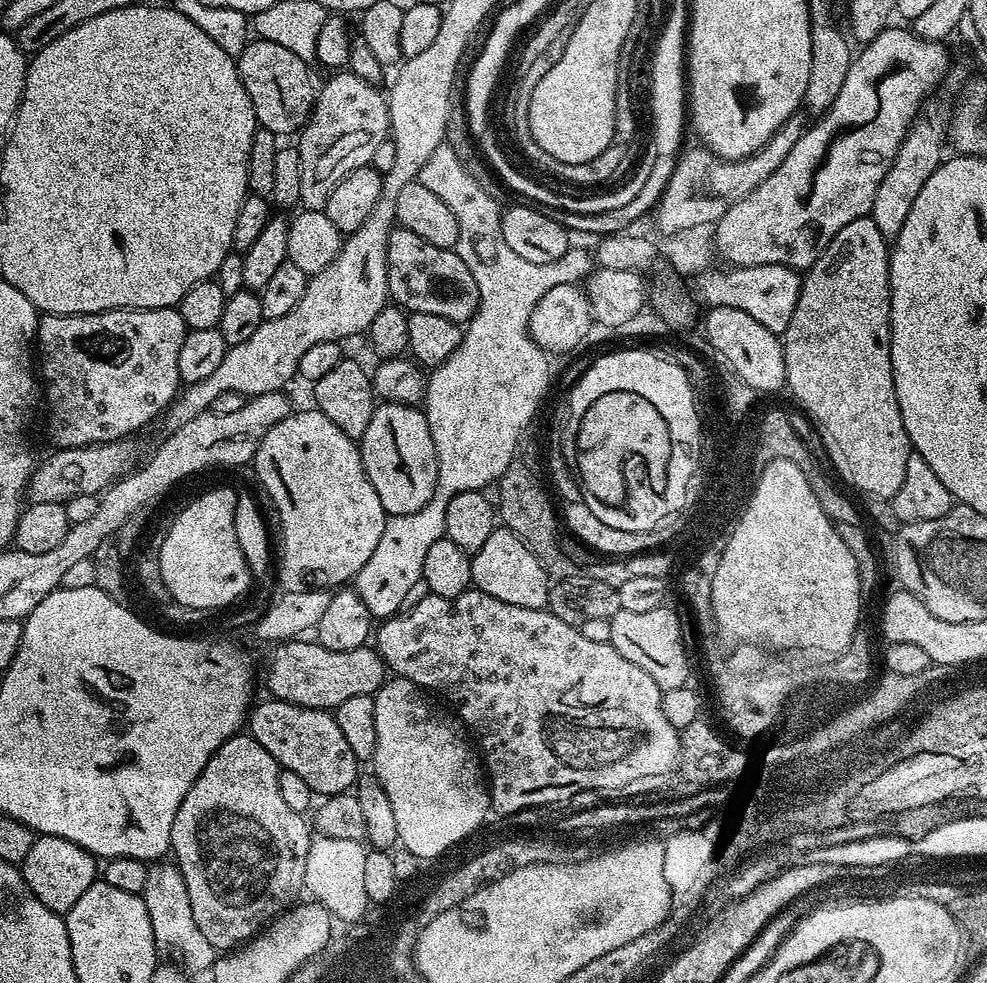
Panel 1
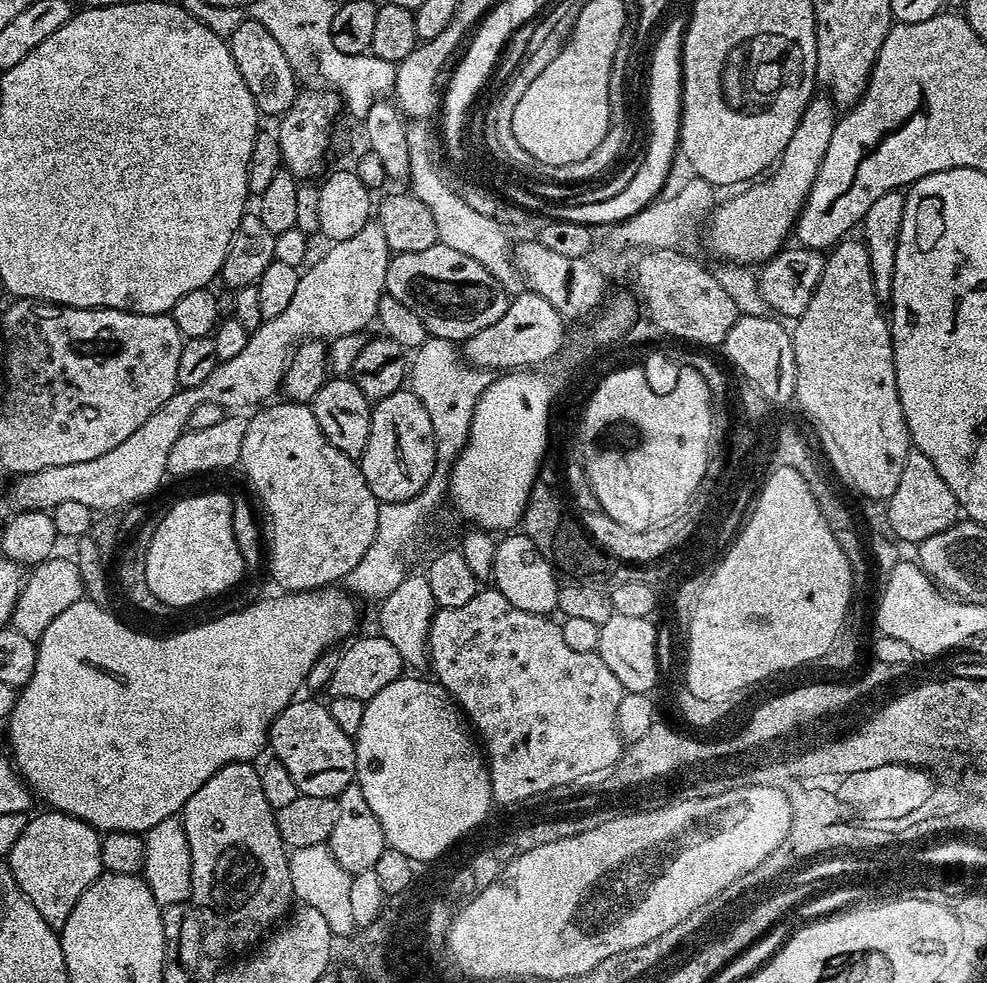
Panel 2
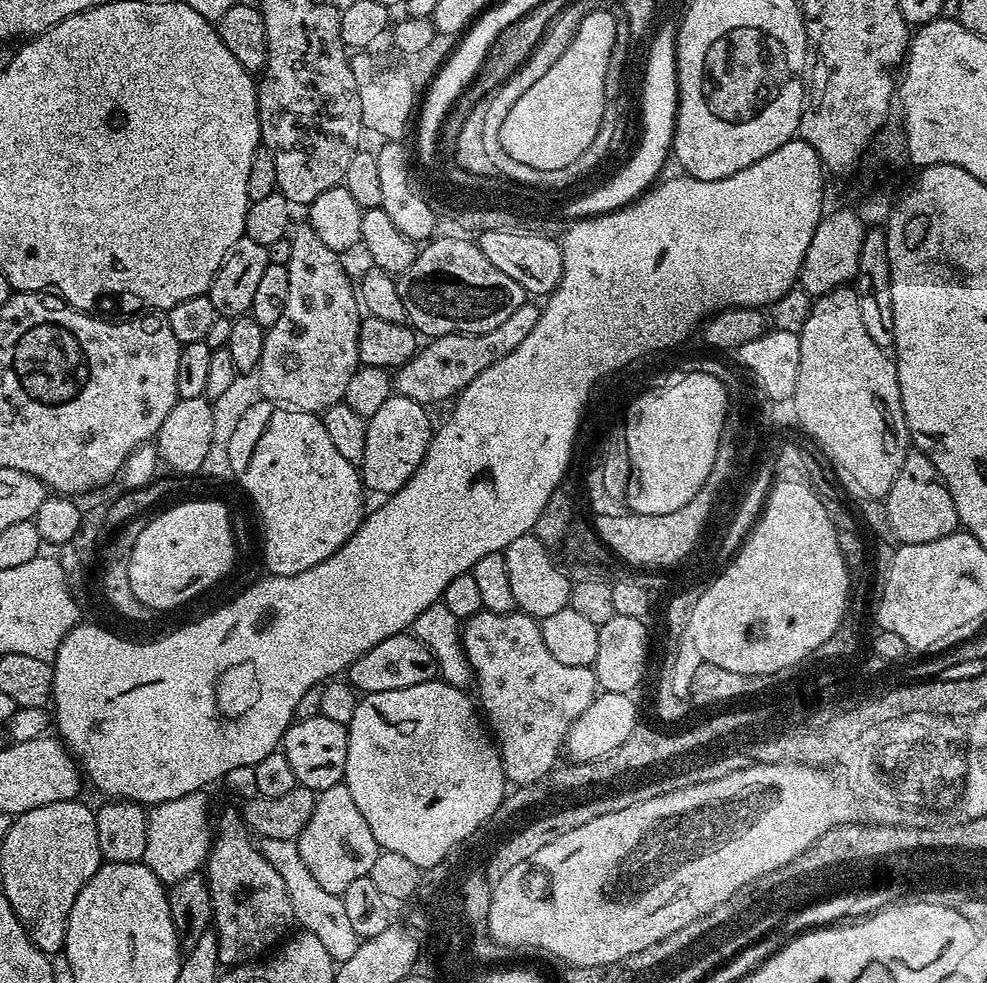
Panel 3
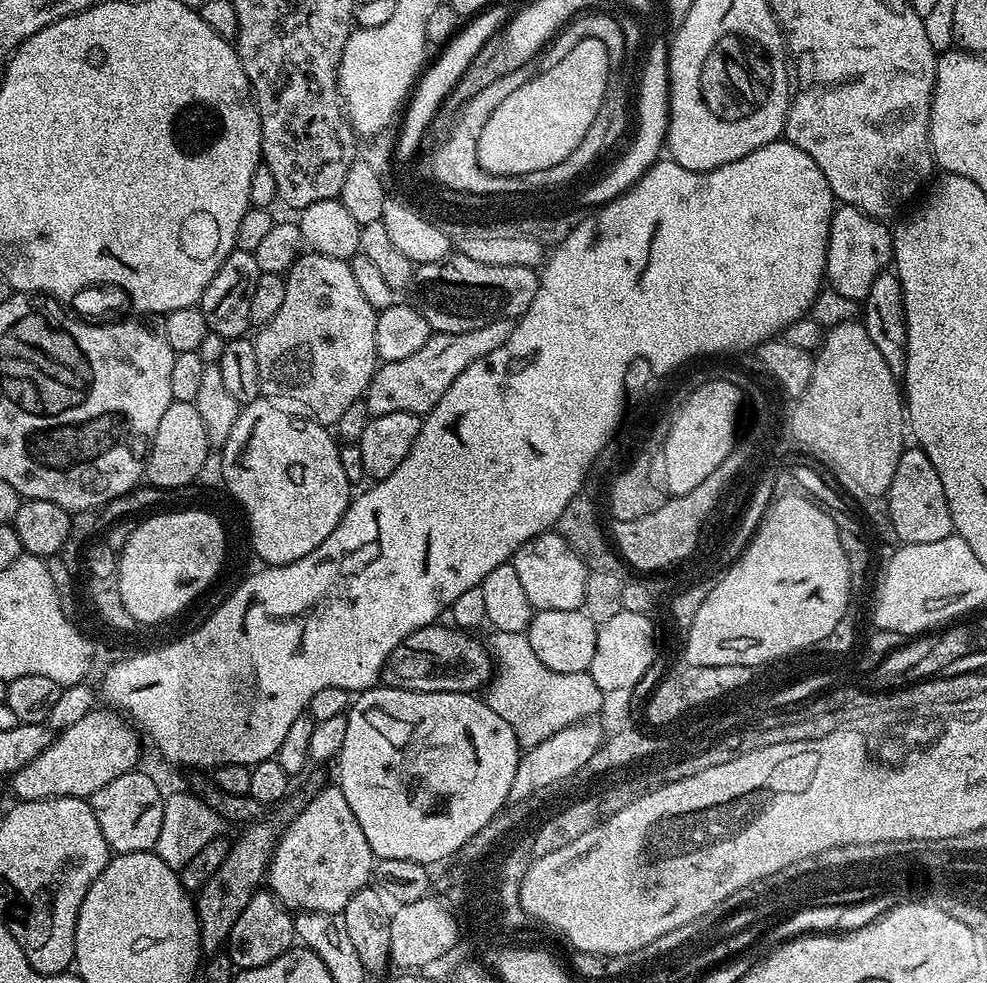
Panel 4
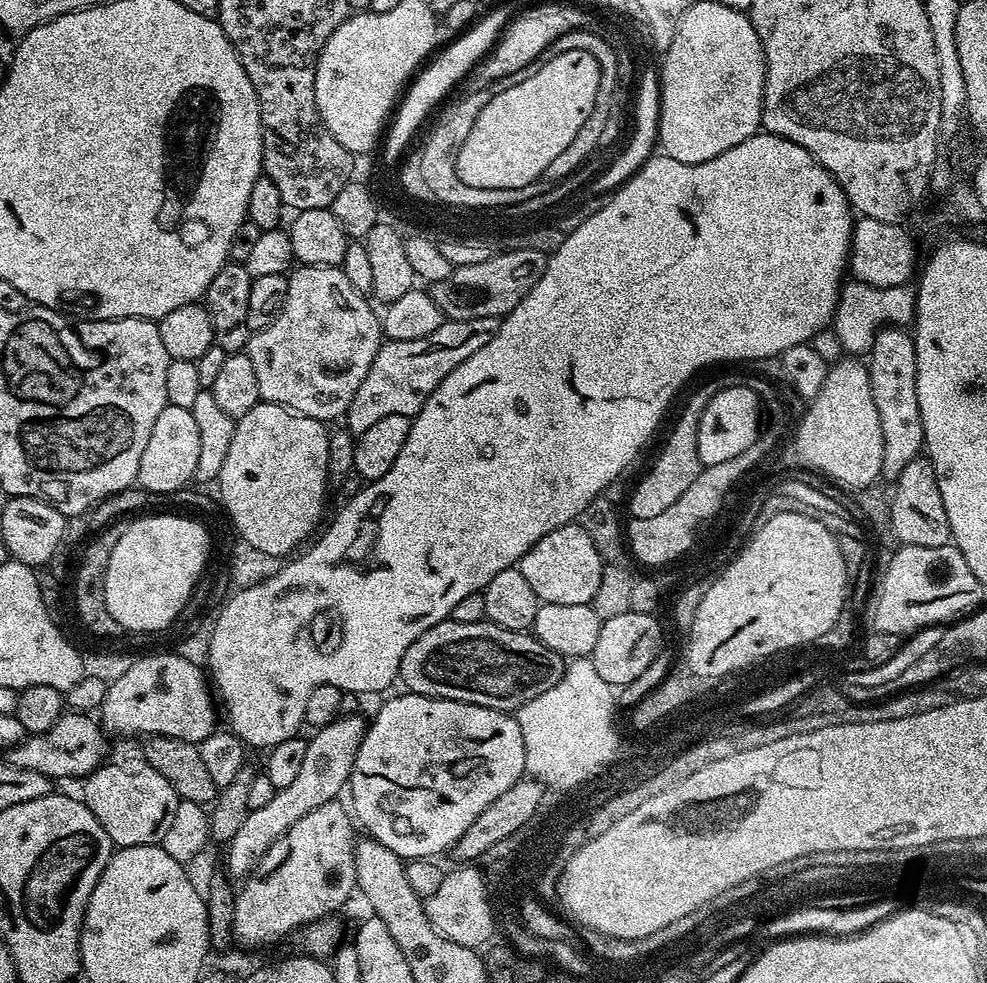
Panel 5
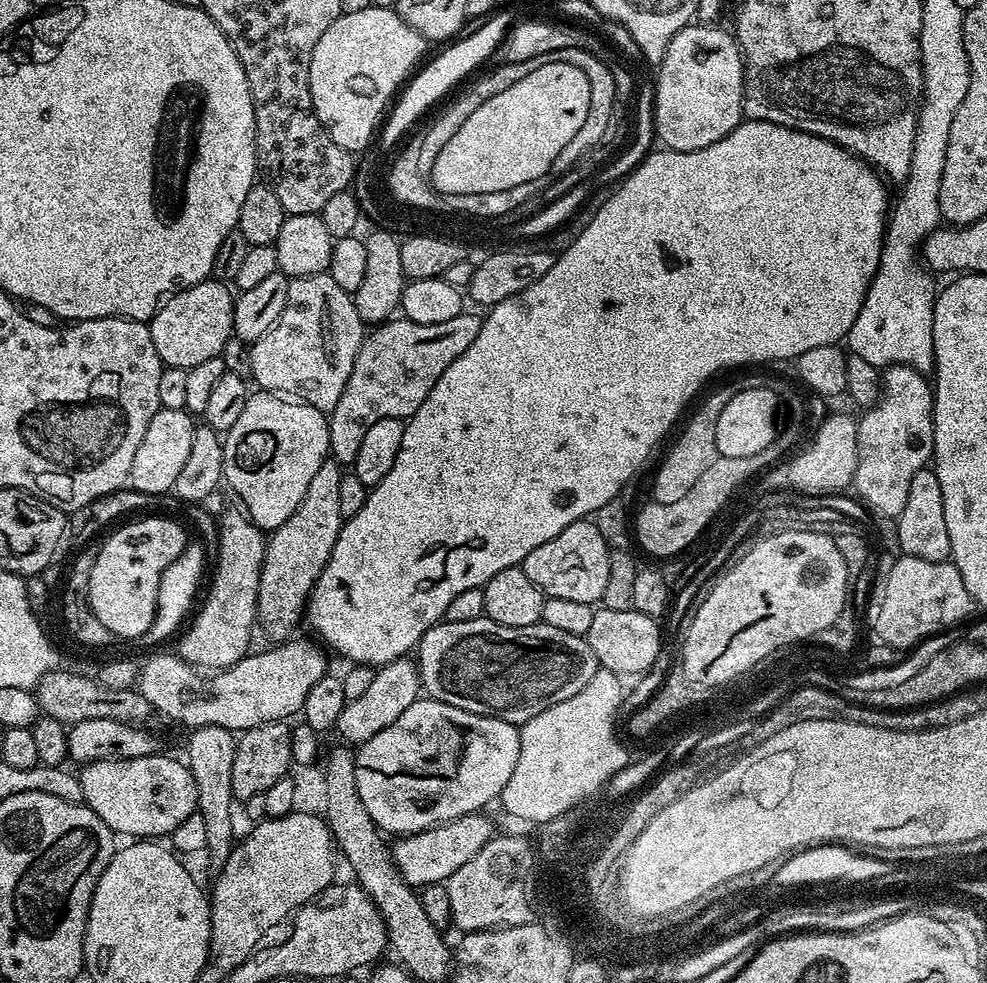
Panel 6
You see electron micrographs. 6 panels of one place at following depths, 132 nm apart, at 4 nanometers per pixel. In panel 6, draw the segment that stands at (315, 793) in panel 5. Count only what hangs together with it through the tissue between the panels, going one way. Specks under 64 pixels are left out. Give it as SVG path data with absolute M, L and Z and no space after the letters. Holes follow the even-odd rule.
M401 658L377 667L374 671L374 682L370 682L366 694L349 700L342 710L334 729L335 735L340 735L345 745L361 746L392 722L396 722L398 716L409 709L415 700L421 699L421 696L420 669L415 659Z

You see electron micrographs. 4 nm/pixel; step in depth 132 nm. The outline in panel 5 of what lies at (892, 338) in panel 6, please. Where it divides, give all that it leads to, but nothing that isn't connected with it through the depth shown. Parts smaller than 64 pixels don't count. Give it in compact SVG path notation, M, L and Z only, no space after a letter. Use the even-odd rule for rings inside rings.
M853 279L841 287L840 300L836 303L834 329L845 353L860 358L871 353L872 344L881 328L911 325L915 311L916 297L911 287L879 288Z

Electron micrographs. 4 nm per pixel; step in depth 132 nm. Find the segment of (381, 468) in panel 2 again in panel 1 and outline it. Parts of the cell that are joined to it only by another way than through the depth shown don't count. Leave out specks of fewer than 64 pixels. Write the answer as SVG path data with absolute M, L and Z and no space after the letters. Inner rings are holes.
M391 402L377 403L370 418L370 426L366 426L366 434L360 436L358 447L366 478L370 478L370 486L374 486L378 502L382 502L388 516L414 514L414 510L422 510L422 506L426 506L426 502L432 500L438 482L438 458L434 450L434 438L430 438L428 420L419 407Z

